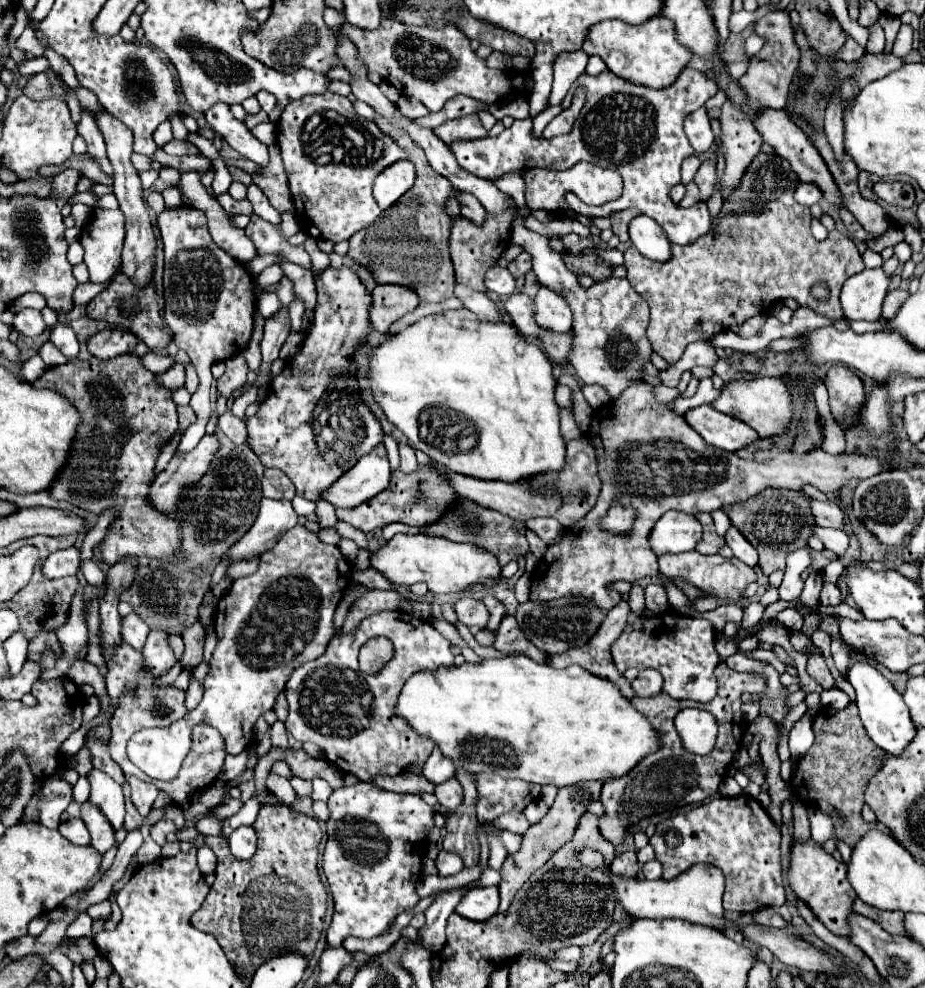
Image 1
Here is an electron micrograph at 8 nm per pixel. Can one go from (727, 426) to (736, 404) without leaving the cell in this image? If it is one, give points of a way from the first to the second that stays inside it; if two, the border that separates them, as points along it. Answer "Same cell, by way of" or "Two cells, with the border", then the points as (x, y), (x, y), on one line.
Two cells, with the border (710, 404), (717, 411), (722, 411), (727, 415), (744, 421), (749, 427), (757, 431), (760, 436)

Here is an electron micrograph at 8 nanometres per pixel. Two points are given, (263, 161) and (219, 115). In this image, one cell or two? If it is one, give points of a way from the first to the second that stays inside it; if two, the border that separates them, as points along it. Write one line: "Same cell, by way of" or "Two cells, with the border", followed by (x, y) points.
Same cell, by way of (242, 134)

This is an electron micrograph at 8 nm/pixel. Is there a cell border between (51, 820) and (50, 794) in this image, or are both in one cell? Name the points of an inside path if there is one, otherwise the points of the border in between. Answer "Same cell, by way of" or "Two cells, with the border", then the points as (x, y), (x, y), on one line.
Same cell, by way of (47, 809)

